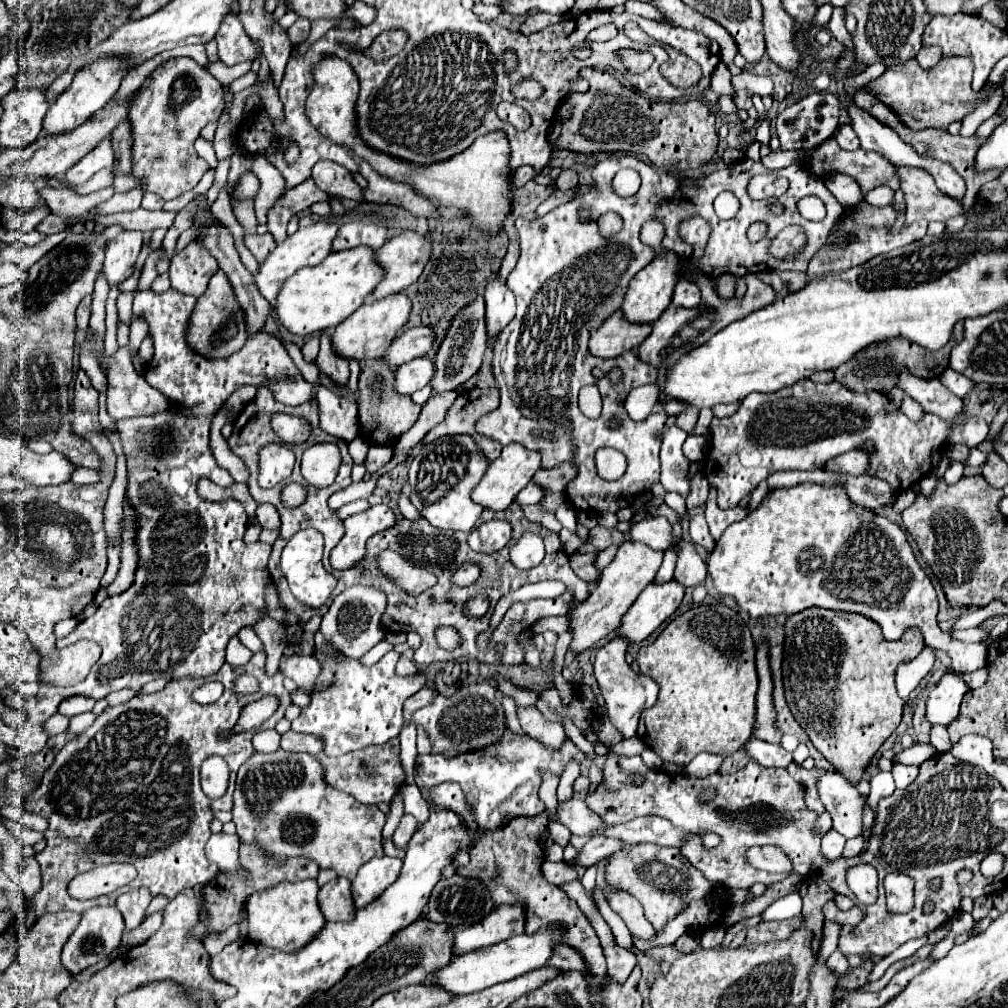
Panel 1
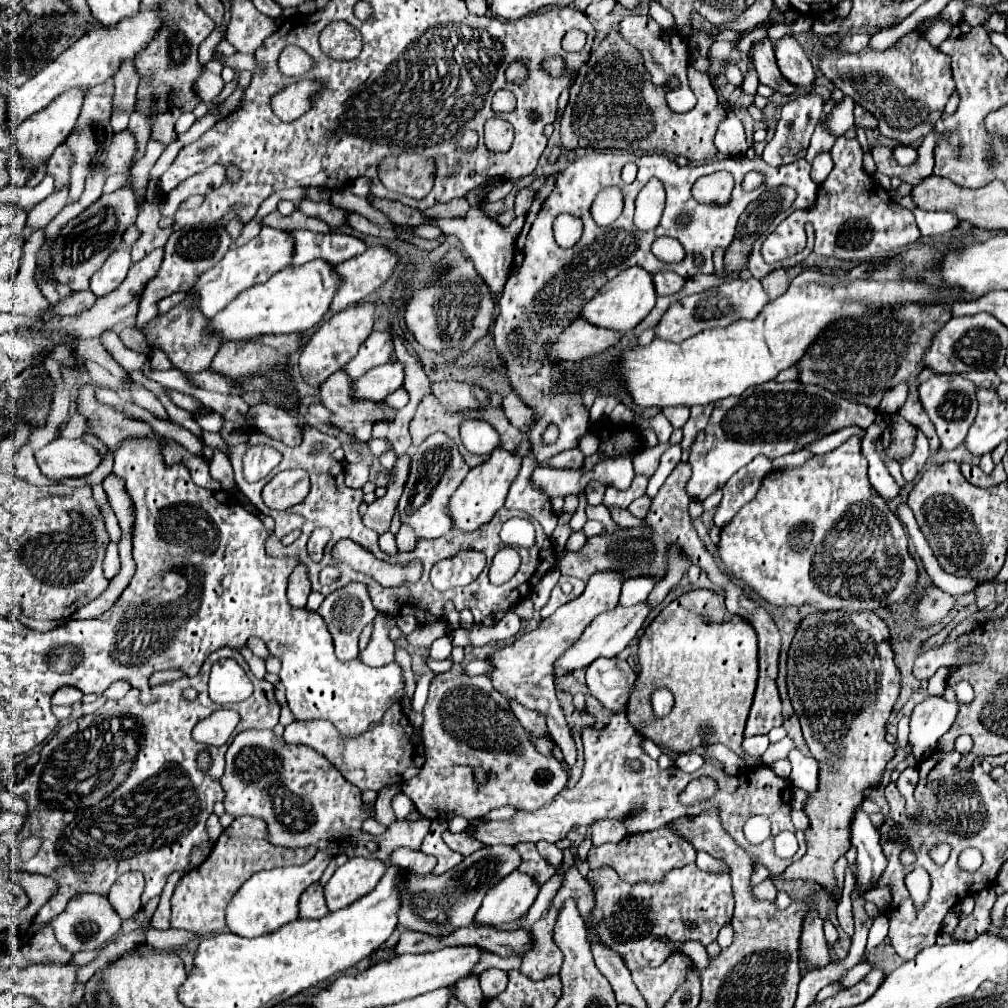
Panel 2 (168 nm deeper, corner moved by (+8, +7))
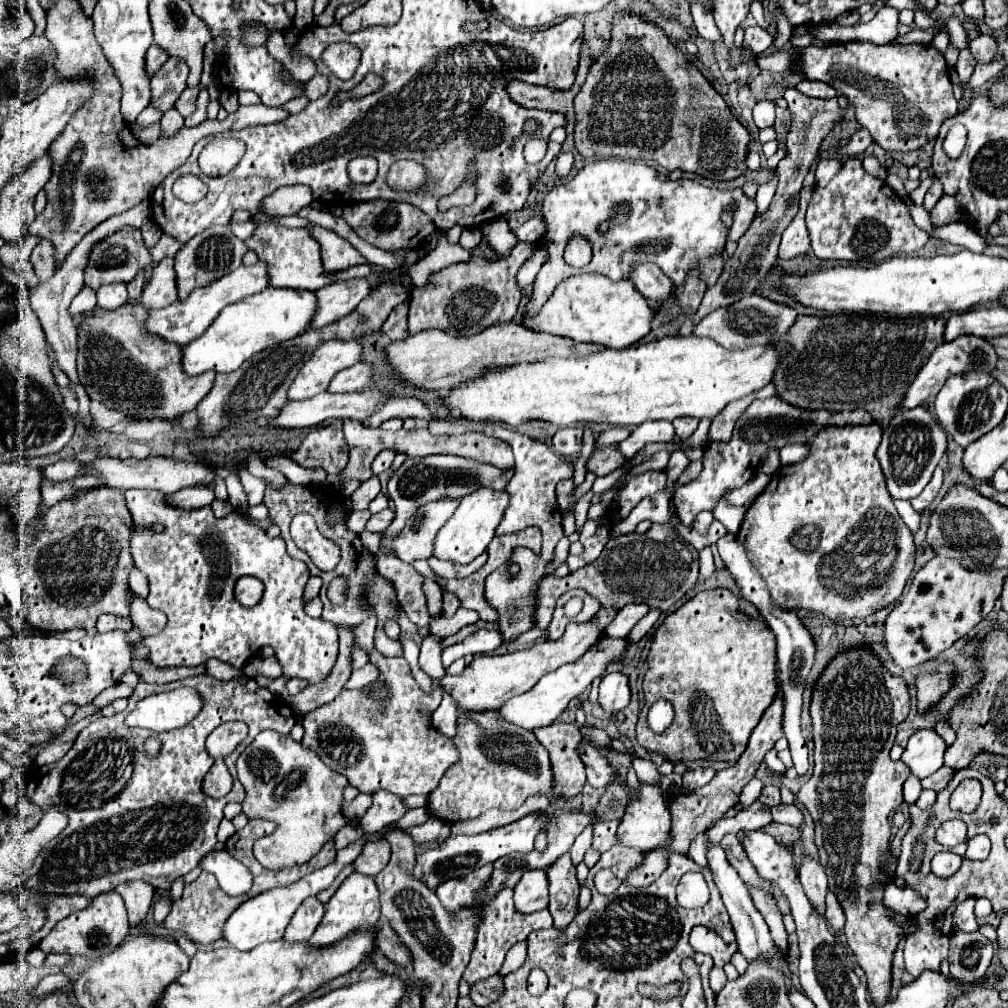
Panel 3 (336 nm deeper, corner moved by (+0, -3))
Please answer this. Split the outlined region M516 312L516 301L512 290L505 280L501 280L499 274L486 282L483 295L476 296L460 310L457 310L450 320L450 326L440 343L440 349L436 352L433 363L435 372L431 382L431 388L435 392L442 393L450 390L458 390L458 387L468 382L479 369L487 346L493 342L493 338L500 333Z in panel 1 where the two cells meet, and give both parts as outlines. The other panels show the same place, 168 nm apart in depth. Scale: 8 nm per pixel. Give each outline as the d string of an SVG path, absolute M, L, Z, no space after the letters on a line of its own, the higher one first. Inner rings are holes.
M498 273L486 282L483 296L486 326L491 344L497 333L500 333L513 319L516 312L516 301L513 291L509 289L505 280L501 280Z
M483 295L476 296L468 305L455 312L451 317L450 326L445 336L440 343L440 349L436 352L436 359L433 363L435 372L431 388L435 389L437 393L458 390L459 386L468 382L475 374L479 374L485 350L490 345Z

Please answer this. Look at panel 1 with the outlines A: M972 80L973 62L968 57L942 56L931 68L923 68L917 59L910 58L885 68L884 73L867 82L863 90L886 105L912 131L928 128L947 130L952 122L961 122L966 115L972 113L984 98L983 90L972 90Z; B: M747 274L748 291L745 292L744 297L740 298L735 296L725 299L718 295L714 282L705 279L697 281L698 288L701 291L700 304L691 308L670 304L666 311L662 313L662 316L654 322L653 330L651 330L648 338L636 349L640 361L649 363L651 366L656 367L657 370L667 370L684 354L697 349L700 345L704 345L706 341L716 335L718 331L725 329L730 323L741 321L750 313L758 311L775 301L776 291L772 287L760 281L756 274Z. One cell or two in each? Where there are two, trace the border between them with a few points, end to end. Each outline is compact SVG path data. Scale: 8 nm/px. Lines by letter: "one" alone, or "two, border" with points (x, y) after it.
A: one
B: one

